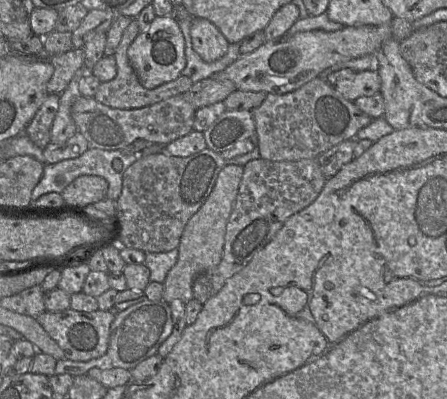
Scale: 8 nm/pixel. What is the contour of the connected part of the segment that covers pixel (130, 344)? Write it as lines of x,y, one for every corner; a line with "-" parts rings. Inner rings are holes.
143,299
142,301
137,302
124,310
117,311
115,313
115,318
110,325
108,349
104,355
88,361
73,361
67,359
57,360
55,375
68,374
73,377
80,376
87,374
93,367
100,369
123,368
130,371
143,360
157,354
160,345
171,334
172,328
173,323
169,304
164,300
151,301
149,299

